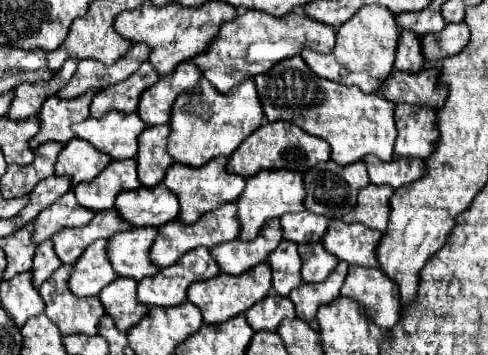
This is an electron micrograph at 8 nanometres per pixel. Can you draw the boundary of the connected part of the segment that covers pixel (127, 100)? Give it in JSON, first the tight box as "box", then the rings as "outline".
{"box":[91,62,157,118],"outline":[[[145,62],[135,74],[131,74],[127,80],[113,84],[101,92],[95,94],[93,102],[91,102],[91,118],[101,118],[107,112],[115,110],[115,112],[123,112],[123,114],[133,114],[137,112],[137,104],[139,104],[139,96],[145,88],[153,86],[157,78],[157,72],[153,72],[153,68],[149,68],[149,64]]]}

